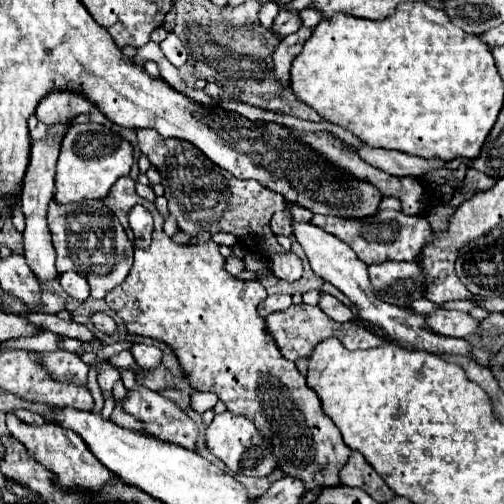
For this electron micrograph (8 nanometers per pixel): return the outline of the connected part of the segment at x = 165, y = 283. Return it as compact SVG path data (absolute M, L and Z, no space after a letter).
M130 176L120 178L102 200L120 220L128 238L134 242L134 234L128 226L128 210L136 204L142 204L154 216L154 234L152 244L142 250L134 248L134 264L126 276L126 280L106 294L106 304L124 320L128 334L148 336L158 342L164 342L172 348L178 358L178 364L190 384L190 388L198 392L214 392L224 404L226 410L236 416L246 416L254 422L256 430L270 440L270 450L274 452L274 440L278 438L278 468L286 476L294 476L304 482L306 492L314 488L332 488L340 486L340 470L350 458L350 448L344 444L340 430L330 422L330 418L320 408L320 398L314 390L306 386L306 378L298 372L296 364L278 354L278 346L272 336L266 332L264 318L258 316L258 304L268 296L258 280L236 280L232 274L224 270L224 258L218 252L218 244L208 240L202 244L180 246L172 242L162 232L162 216L156 206L144 198L140 198L134 190L134 180Z

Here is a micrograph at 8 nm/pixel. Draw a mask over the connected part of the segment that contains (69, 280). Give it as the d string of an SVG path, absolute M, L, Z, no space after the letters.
M66 272L60 276L60 284L64 288L64 292L76 300L86 300L90 296L90 290L88 290L88 282L76 274L76 272Z

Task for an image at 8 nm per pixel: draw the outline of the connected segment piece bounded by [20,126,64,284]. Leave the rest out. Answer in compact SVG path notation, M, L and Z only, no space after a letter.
M56 126L52 134L48 134L42 142L32 142L32 154L30 154L30 164L26 170L26 178L24 178L24 186L22 186L22 212L26 216L26 230L24 230L24 258L26 264L32 268L32 272L36 274L36 278L42 284L48 284L50 280L58 278L56 272L56 254L54 254L54 246L50 240L50 230L48 230L48 222L46 222L46 212L48 212L48 204L54 198L56 186L54 186L54 176L56 176L56 160L58 160L58 152L60 152L60 130L64 126Z

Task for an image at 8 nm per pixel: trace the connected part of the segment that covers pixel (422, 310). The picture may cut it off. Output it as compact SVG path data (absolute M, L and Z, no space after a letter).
M420 298L420 300L416 300L416 302L412 302L412 304L408 306L408 310L416 312L416 314L426 314L426 316L432 314L436 308L438 308L438 306L436 306L434 302L426 300L426 298Z

